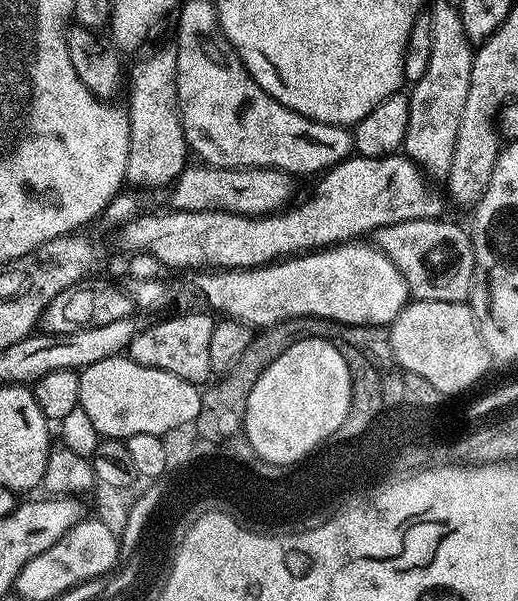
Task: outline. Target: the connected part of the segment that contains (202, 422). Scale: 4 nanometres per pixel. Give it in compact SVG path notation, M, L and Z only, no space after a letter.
M315 318L284 320L273 327L259 330L253 336L251 344L240 353L238 359L231 365L230 370L217 380L219 383L215 387L207 386L201 392L202 404L196 420L196 433L210 436L210 439L230 439L238 434L238 421L245 421L248 395L252 392L253 385L260 379L260 375L286 349L291 348L298 341L312 337L320 339L325 337L344 345L353 345L355 349L360 349L360 353L364 353L364 357L374 360L374 368L379 373L385 372L385 367L394 363L390 332L385 326L350 326L344 323L335 323L332 320Z

